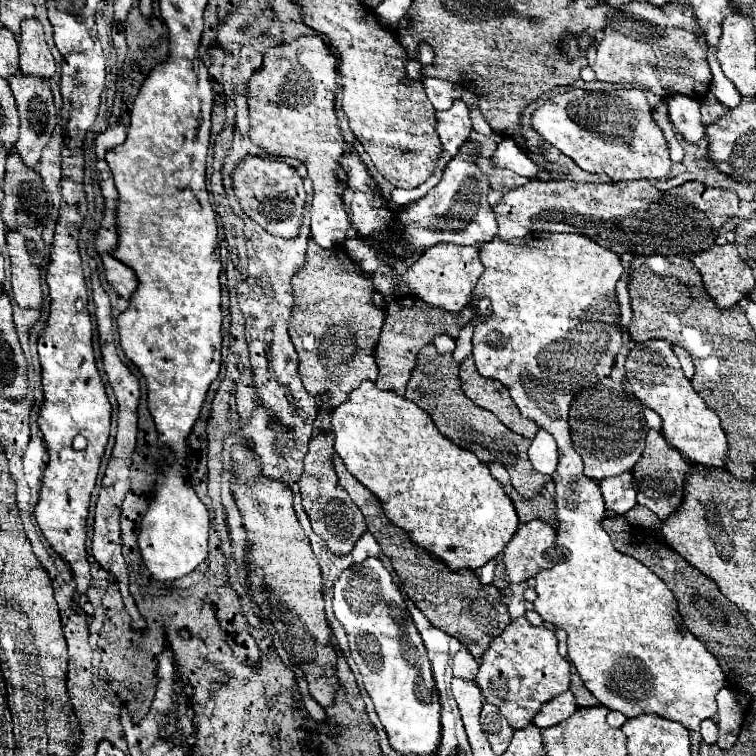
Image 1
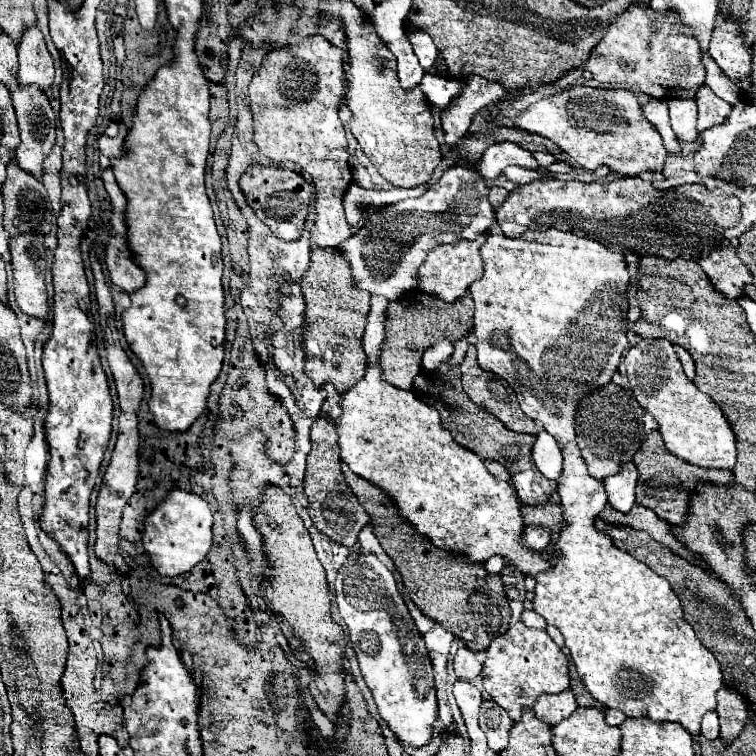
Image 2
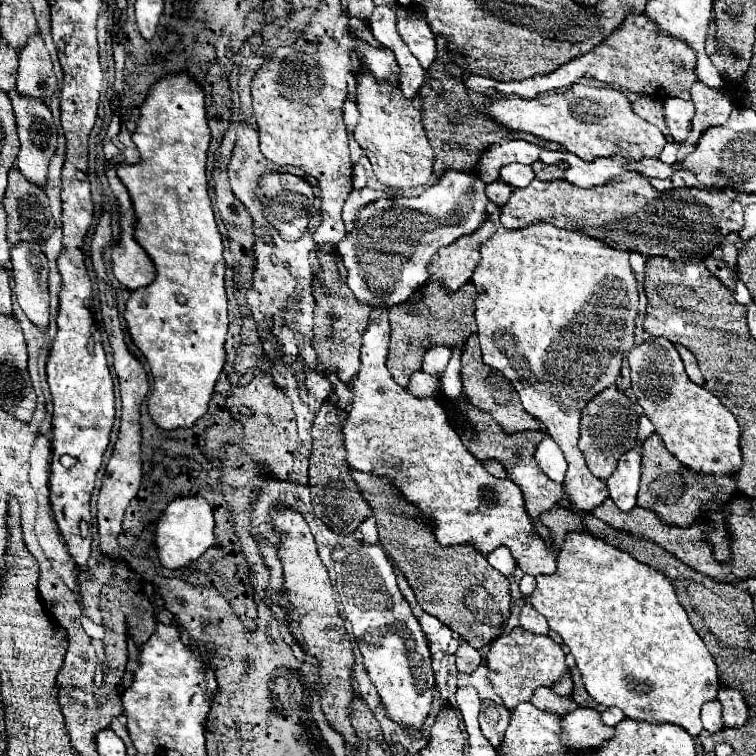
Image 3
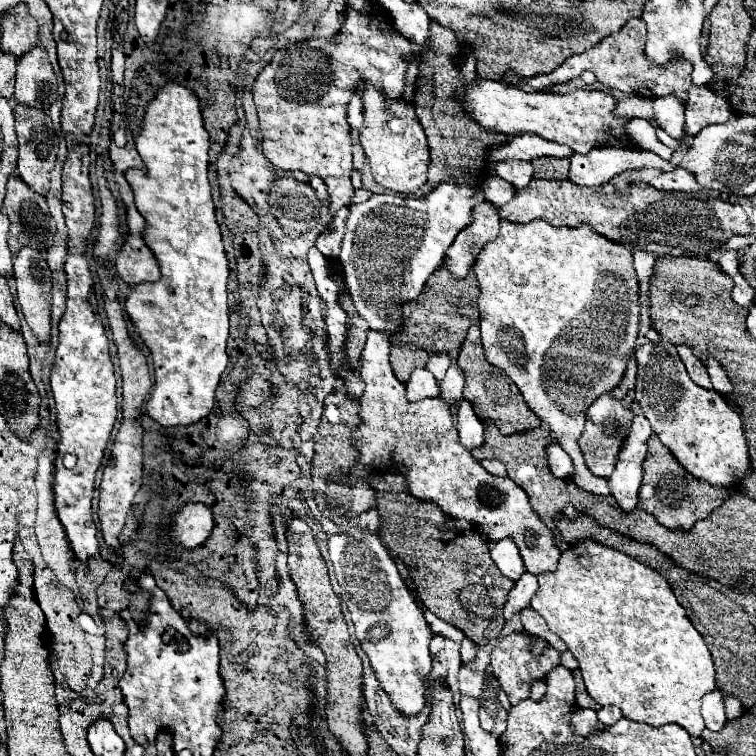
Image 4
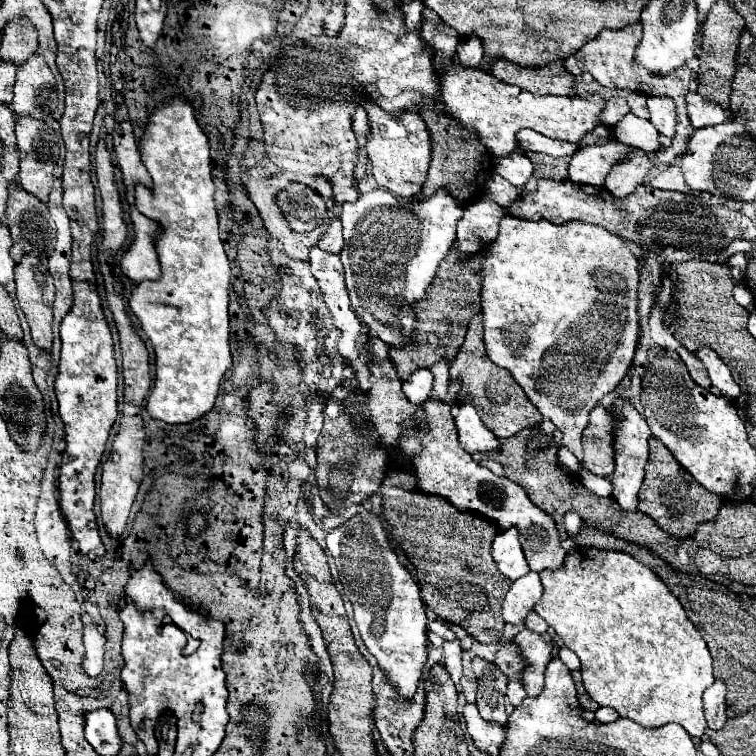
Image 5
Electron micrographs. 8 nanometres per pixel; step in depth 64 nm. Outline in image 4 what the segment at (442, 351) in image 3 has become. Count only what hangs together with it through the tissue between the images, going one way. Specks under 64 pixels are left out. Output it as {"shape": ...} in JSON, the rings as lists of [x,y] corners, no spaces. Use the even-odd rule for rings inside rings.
{"shape":[[[436,352],[436,354],[430,356],[430,360],[428,360],[428,364],[426,364],[426,370],[432,372],[438,382],[442,382],[442,378],[444,378],[448,366],[450,366],[448,354],[446,354],[446,352]]]}

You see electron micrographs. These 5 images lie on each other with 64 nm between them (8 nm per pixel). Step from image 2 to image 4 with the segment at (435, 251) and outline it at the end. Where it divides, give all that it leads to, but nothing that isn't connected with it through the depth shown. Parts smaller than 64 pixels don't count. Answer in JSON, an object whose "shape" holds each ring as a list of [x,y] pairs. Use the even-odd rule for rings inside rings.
{"shape":[[[478,204],[478,208],[474,208],[474,224],[464,228],[444,252],[442,268],[446,268],[456,280],[466,278],[484,244],[498,236],[498,222],[498,210],[492,204]]]}

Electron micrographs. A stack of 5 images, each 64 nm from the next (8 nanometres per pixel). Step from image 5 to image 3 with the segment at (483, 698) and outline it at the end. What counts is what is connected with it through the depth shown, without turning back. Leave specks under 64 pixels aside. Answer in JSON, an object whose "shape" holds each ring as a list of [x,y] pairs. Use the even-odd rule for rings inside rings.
{"shape":[[[482,704],[482,712],[480,712],[480,728],[484,732],[484,736],[488,738],[488,742],[498,750],[502,740],[504,740],[504,732],[508,728],[510,722],[510,712],[504,706],[498,704]]]}

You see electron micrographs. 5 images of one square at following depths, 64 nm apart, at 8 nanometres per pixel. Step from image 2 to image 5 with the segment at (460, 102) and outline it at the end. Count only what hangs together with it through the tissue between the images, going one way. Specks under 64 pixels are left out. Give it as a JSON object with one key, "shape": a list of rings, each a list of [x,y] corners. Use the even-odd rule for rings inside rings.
{"shape":[[[640,22],[628,24],[622,30],[602,30],[596,40],[592,40],[582,50],[578,50],[576,54],[566,58],[566,72],[570,72],[572,76],[590,72],[596,78],[596,82],[600,82],[606,88],[632,90],[632,92],[640,92],[646,96],[670,96],[670,98],[674,98],[676,104],[686,102],[684,96],[688,94],[688,84],[692,80],[692,76],[690,76],[692,68],[688,64],[684,64],[666,76],[656,76],[656,74],[648,72],[644,66],[634,62],[634,50],[640,40],[642,40],[642,24]]]}

